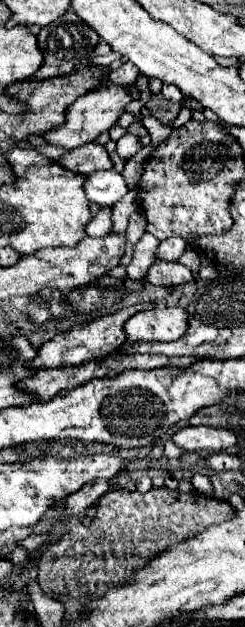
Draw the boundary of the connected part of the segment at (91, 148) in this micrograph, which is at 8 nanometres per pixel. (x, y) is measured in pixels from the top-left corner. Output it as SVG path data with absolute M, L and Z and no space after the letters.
M89 142L79 148L69 150L65 156L57 158L57 162L63 162L65 168L77 172L77 174L89 174L95 170L109 170L113 168L113 162L105 150L105 146Z

